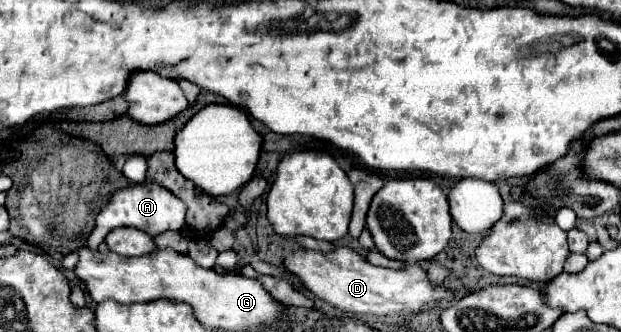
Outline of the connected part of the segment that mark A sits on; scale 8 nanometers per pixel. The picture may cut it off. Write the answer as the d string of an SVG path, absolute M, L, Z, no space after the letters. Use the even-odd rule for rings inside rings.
M157 182L131 184L127 188L121 188L101 208L101 212L97 216L97 226L87 240L87 248L97 252L97 246L105 238L105 234L113 228L119 228L119 226L131 226L131 228L143 230L149 236L157 236L167 230L181 230L185 226L185 204L173 192L159 186Z

